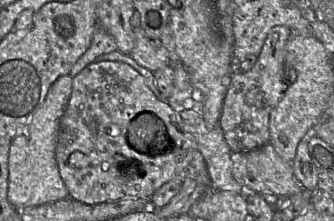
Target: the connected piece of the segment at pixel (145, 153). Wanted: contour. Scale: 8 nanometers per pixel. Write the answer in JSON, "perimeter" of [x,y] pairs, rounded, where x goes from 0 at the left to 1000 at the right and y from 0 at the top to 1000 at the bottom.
{"perimeter":[[[302,276],[260,294],[219,357],[216,421],[180,543],[180,575],[165,679],[165,715],[180,796],[204,860],[204,891],[251,923],[293,923],[323,910],[344,910],[374,891],[449,896],[497,824],[539,819],[557,805],[578,805],[620,860],[635,860],[626,787],[614,724],[593,674],[581,620],[560,597],[536,548],[527,511],[497,452],[479,452],[440,389],[431,348],[389,294],[350,276]]]}

